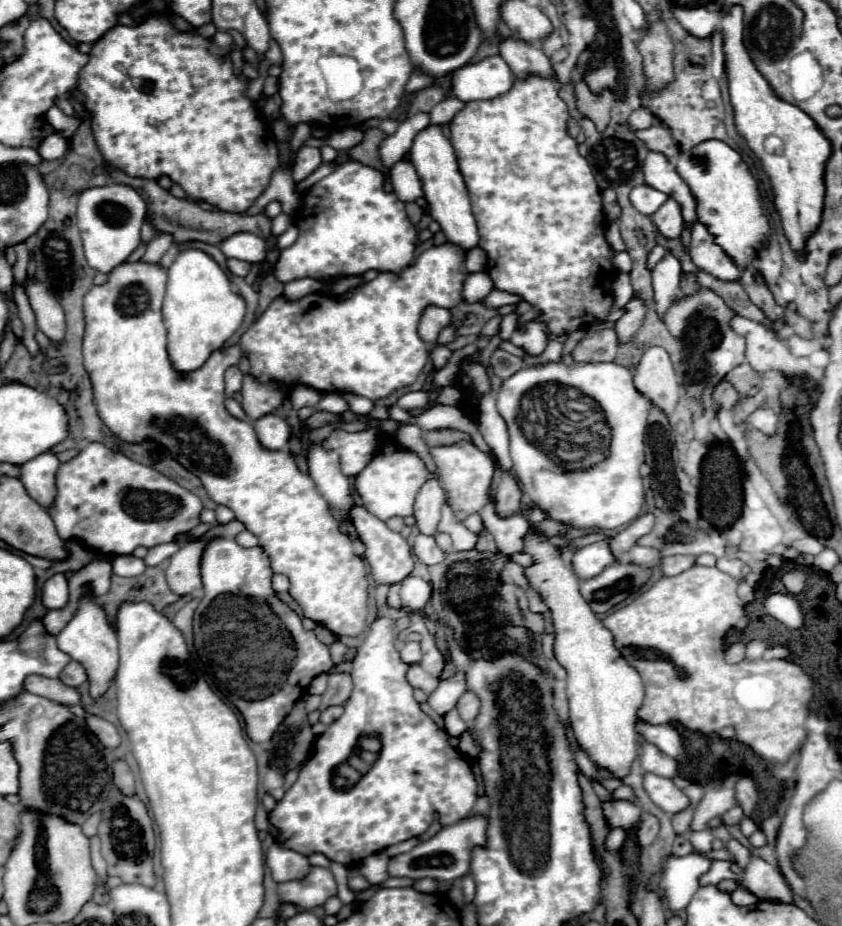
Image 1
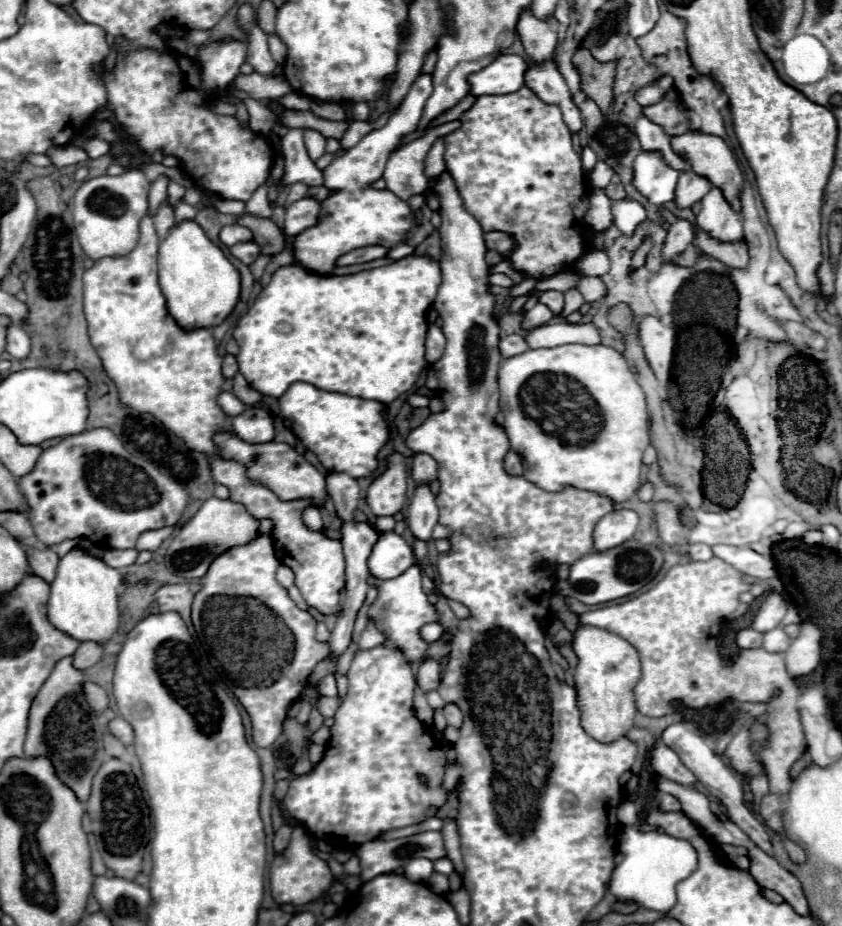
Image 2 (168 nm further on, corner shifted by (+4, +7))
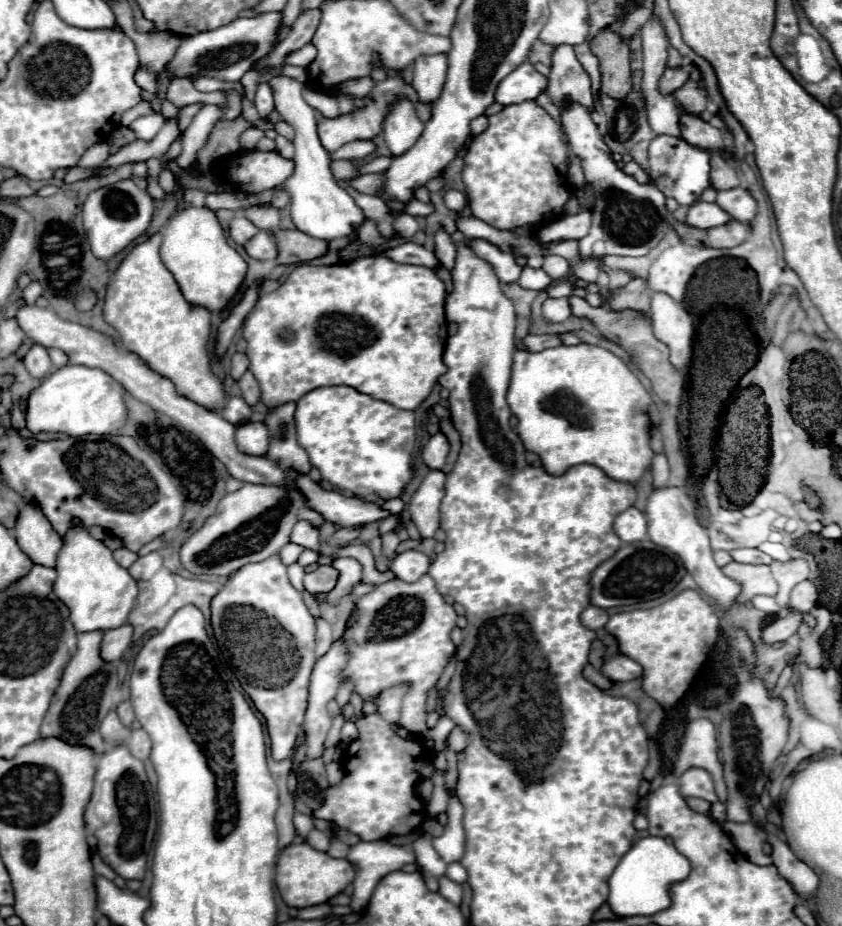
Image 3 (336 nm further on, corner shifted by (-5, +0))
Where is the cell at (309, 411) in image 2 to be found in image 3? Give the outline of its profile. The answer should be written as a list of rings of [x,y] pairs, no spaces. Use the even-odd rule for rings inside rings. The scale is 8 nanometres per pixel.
[[[319,387],[297,401],[295,427],[299,445],[307,449],[309,461],[331,485],[357,497],[375,493],[381,499],[401,497],[403,485],[411,481],[411,451],[415,445],[413,411],[397,409],[387,401],[355,393],[355,389]]]

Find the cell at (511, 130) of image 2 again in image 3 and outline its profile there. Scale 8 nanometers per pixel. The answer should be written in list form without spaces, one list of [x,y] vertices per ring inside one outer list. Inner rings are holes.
[[[523,101],[519,105],[507,105],[503,111],[495,113],[489,117],[489,125],[483,133],[475,135],[469,149],[467,149],[467,155],[465,155],[465,165],[463,165],[463,183],[465,183],[465,191],[467,191],[467,199],[469,199],[469,209],[473,213],[473,217],[497,227],[497,229],[517,229],[517,227],[531,227],[531,233],[537,233],[545,223],[551,223],[555,219],[559,219],[563,213],[565,213],[565,205],[567,201],[571,199],[571,187],[567,185],[567,177],[569,177],[569,161],[571,161],[571,153],[569,153],[569,143],[563,135],[563,129],[561,129],[561,123],[555,121],[543,107],[539,107],[535,101]]]

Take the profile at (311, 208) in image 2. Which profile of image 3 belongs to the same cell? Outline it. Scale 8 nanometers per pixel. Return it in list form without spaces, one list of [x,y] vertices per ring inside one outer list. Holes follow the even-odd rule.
[[[281,73],[273,75],[267,81],[273,89],[273,99],[275,99],[275,109],[281,113],[281,117],[295,129],[295,171],[293,175],[283,183],[283,189],[291,195],[291,219],[295,227],[311,237],[329,241],[335,237],[347,237],[353,233],[353,225],[365,219],[363,211],[355,205],[353,197],[341,189],[335,183],[335,177],[329,171],[331,157],[323,149],[319,137],[317,137],[317,121],[315,121],[315,111],[303,101],[301,91],[303,83],[285,77]]]

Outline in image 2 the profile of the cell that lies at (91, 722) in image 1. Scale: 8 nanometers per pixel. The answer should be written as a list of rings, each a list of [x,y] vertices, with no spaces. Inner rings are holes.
[[[114,718],[114,720],[110,720],[110,732],[122,742],[122,744],[126,744],[126,746],[130,746],[130,744],[134,744],[134,730],[132,730],[132,726],[124,720],[124,718]]]

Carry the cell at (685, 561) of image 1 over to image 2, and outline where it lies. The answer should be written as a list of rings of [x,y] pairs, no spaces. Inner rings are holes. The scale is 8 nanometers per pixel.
[[[690,544],[688,552],[690,552],[692,560],[710,560],[714,556],[712,548],[706,546],[706,544]]]

